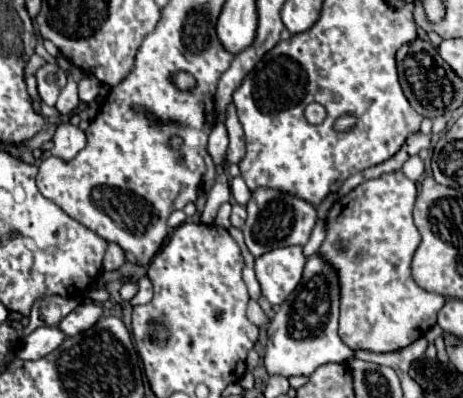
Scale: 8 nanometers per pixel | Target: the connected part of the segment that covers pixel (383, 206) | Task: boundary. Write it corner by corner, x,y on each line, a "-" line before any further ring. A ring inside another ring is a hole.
396,170
396,172
390,172
390,174
382,174
374,180
366,180
364,184
360,184
358,188
354,188
350,194
346,194
340,202
336,202
326,218
326,224
328,224
328,234
326,234
326,240
320,248
320,254
328,260
328,264
332,264
336,270
338,270
338,276
340,276
340,336
342,340
352,348
352,350
370,350
370,352
394,352
394,350
400,350
408,344
412,344
414,340
418,340
420,336
424,336
434,324
436,324
436,316
438,316
438,310
444,306
444,296
440,294
432,294
432,292
426,292
422,290
410,276
410,262
412,262
412,256
420,244
420,232
418,228
414,226
414,220
412,220
412,206
414,206
414,198
416,198
416,186
414,182
410,182
402,170

